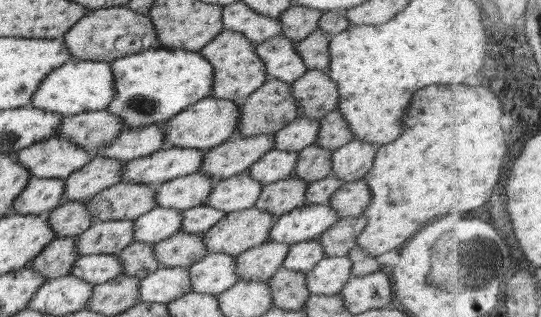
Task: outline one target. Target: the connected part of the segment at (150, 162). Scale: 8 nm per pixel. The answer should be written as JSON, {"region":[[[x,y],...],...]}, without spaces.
{"region":[[[164,147],[153,154],[125,162],[122,181],[159,185],[200,172],[201,161],[208,149]]]}

